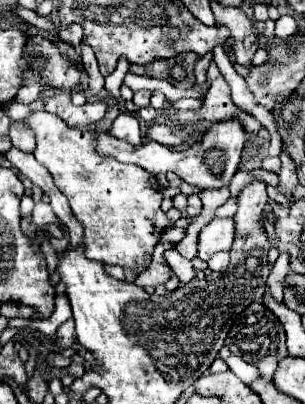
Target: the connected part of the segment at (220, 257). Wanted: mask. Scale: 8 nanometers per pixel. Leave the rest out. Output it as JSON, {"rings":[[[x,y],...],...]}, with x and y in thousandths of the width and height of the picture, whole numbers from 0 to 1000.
{"rings":[[[708,626],[708,631],[689,636],[682,661],[689,661],[689,671],[728,671],[728,666],[748,661],[748,651],[754,651],[748,626]]]}

